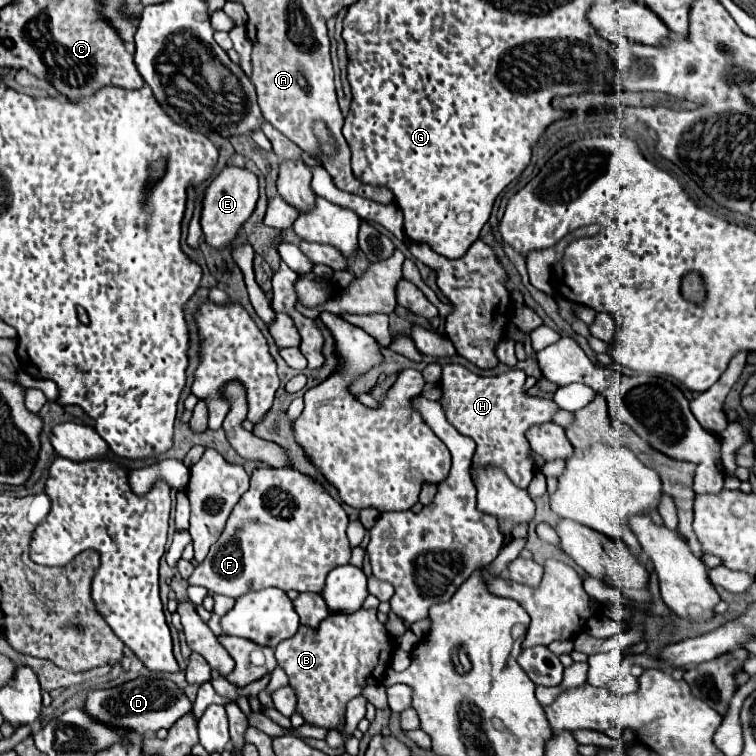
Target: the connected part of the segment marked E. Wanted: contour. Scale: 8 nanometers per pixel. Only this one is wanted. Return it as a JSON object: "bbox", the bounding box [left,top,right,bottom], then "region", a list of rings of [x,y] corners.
{"bbox":[201,165,259,249],"region":[[[227,165],[211,181],[211,185],[205,189],[205,197],[203,197],[201,227],[203,227],[203,233],[205,233],[207,243],[213,249],[227,249],[235,241],[239,229],[245,225],[245,221],[255,211],[257,197],[259,197],[259,181],[257,181],[257,175],[253,175],[247,169],[239,169],[239,167]]]}

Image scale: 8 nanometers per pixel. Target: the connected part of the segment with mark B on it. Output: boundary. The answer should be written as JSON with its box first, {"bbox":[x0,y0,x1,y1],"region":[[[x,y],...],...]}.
{"bbox":[275,609,395,729],"region":[[[359,609],[355,613],[343,615],[343,613],[331,613],[325,617],[317,629],[299,625],[299,631],[287,639],[281,641],[275,647],[275,659],[279,667],[285,669],[289,677],[289,687],[295,691],[297,705],[295,713],[305,719],[307,725],[317,725],[325,729],[335,729],[345,723],[345,707],[347,703],[361,695],[367,685],[379,685],[385,679],[385,671],[389,669],[389,659],[395,651],[395,641],[383,627],[383,623],[377,621],[375,609]]]}

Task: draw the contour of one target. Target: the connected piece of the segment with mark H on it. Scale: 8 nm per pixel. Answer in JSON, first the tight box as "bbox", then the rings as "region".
{"bbox":[439,363,561,489],"region":[[[447,363],[441,369],[441,381],[439,381],[441,385],[439,405],[443,407],[449,423],[461,435],[471,437],[477,443],[471,467],[475,469],[497,467],[521,489],[525,489],[535,475],[531,445],[525,433],[533,425],[553,421],[553,415],[561,411],[553,399],[531,397],[523,389],[525,377],[527,377],[525,371],[517,367],[499,375],[483,377],[459,363]]]}

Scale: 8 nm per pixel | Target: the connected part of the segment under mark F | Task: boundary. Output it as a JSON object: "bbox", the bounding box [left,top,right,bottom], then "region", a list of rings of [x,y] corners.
{"bbox":[187,467,351,599],"region":[[[293,467],[255,469],[251,475],[251,487],[241,495],[239,503],[227,519],[221,537],[217,539],[217,543],[211,545],[211,551],[205,561],[195,567],[193,575],[187,581],[189,585],[201,585],[211,593],[221,593],[233,599],[249,591],[261,591],[265,587],[279,587],[283,591],[295,589],[301,593],[321,593],[329,571],[337,565],[349,563],[351,559],[351,545],[345,533],[347,523],[349,519],[343,505],[333,499],[317,479]]]}

